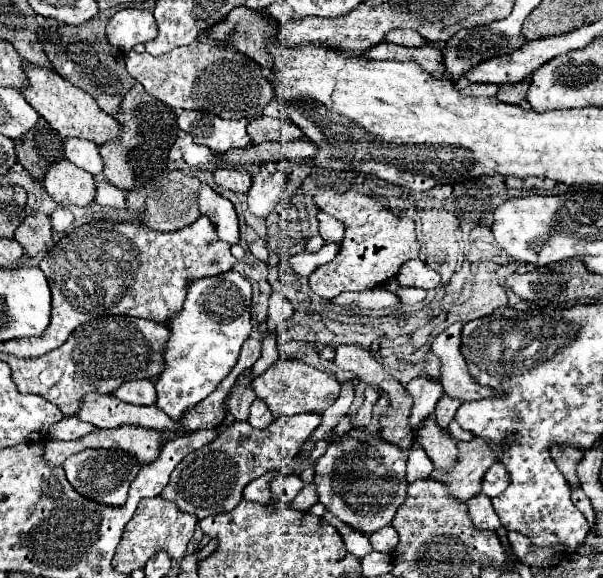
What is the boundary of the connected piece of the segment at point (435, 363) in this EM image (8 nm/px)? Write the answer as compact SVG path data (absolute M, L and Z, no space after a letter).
M433 351L427 353L427 379L439 379L441 381L441 375L439 375L439 359L435 359L435 353Z

